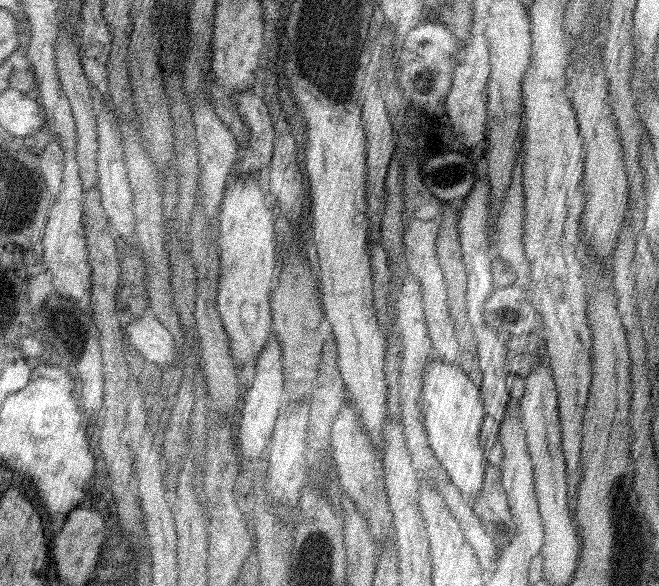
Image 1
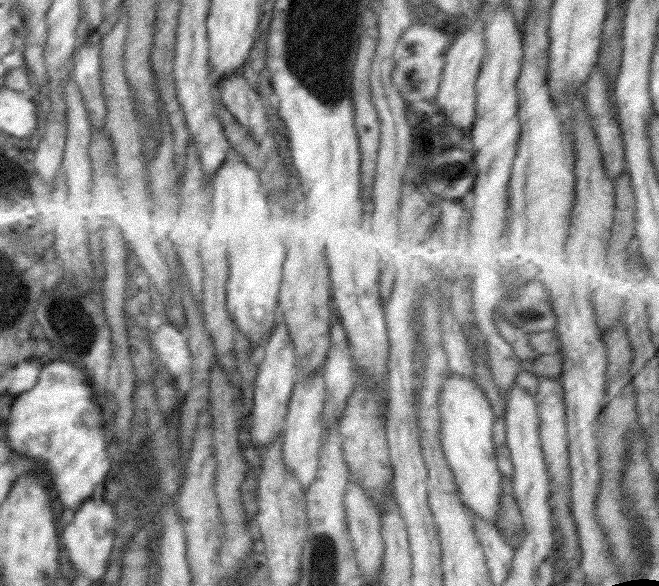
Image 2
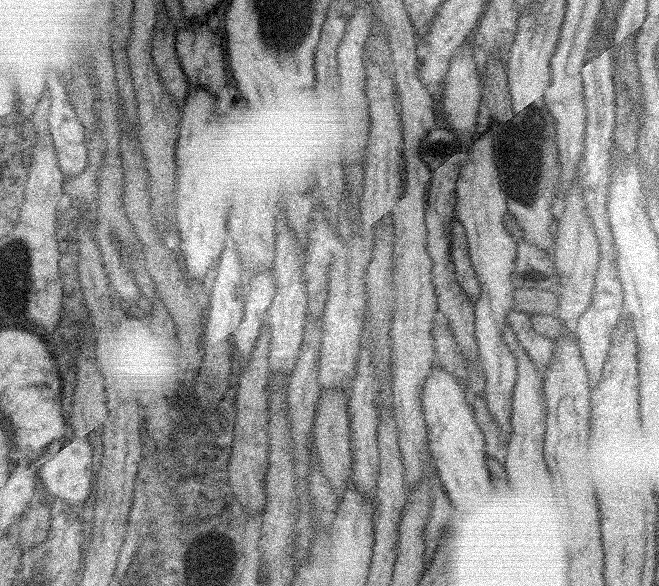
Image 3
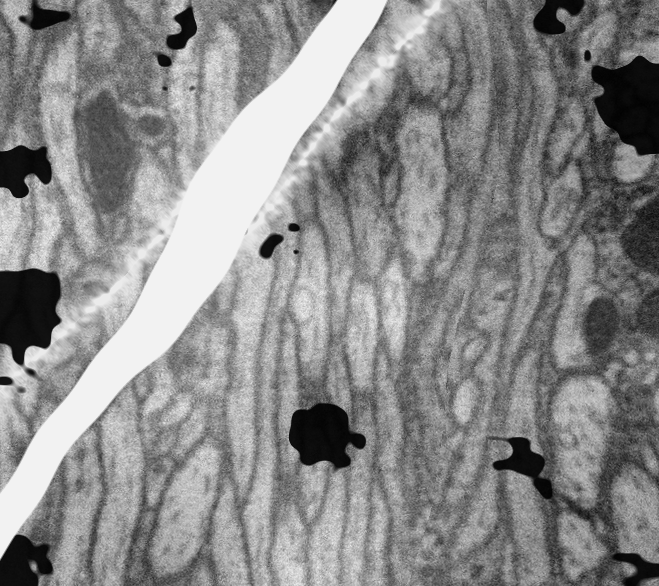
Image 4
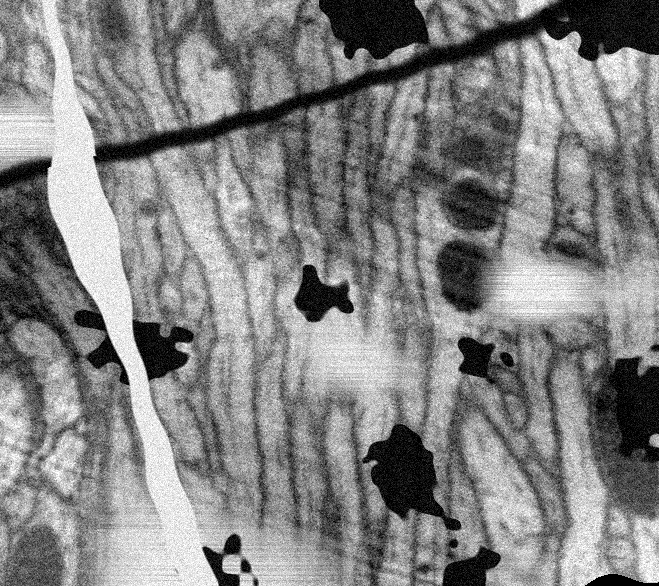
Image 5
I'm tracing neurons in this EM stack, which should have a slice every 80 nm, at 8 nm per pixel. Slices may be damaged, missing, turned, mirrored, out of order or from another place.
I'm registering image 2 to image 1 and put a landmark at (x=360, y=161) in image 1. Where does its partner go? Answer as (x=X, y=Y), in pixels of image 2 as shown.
(x=352, y=160)

